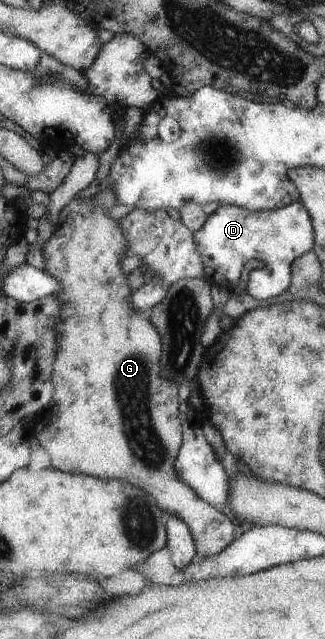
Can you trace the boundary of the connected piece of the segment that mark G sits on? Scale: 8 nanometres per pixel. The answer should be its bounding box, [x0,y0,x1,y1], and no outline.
[30,196,234,556]

